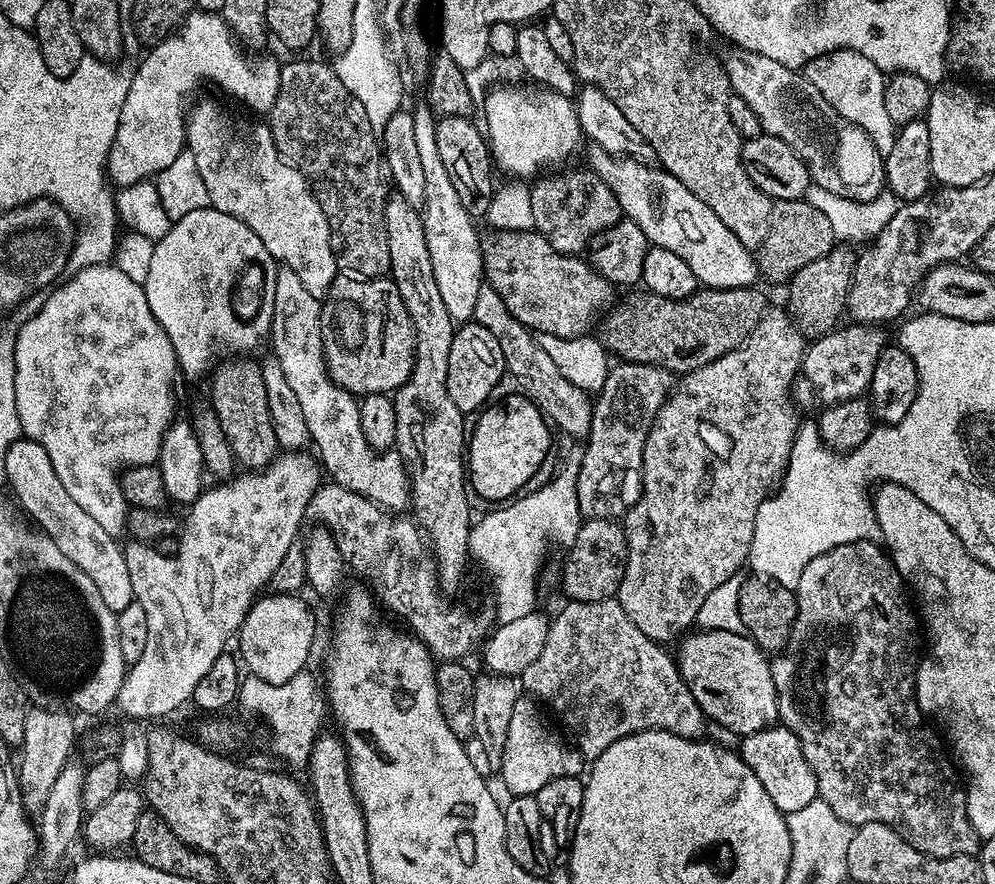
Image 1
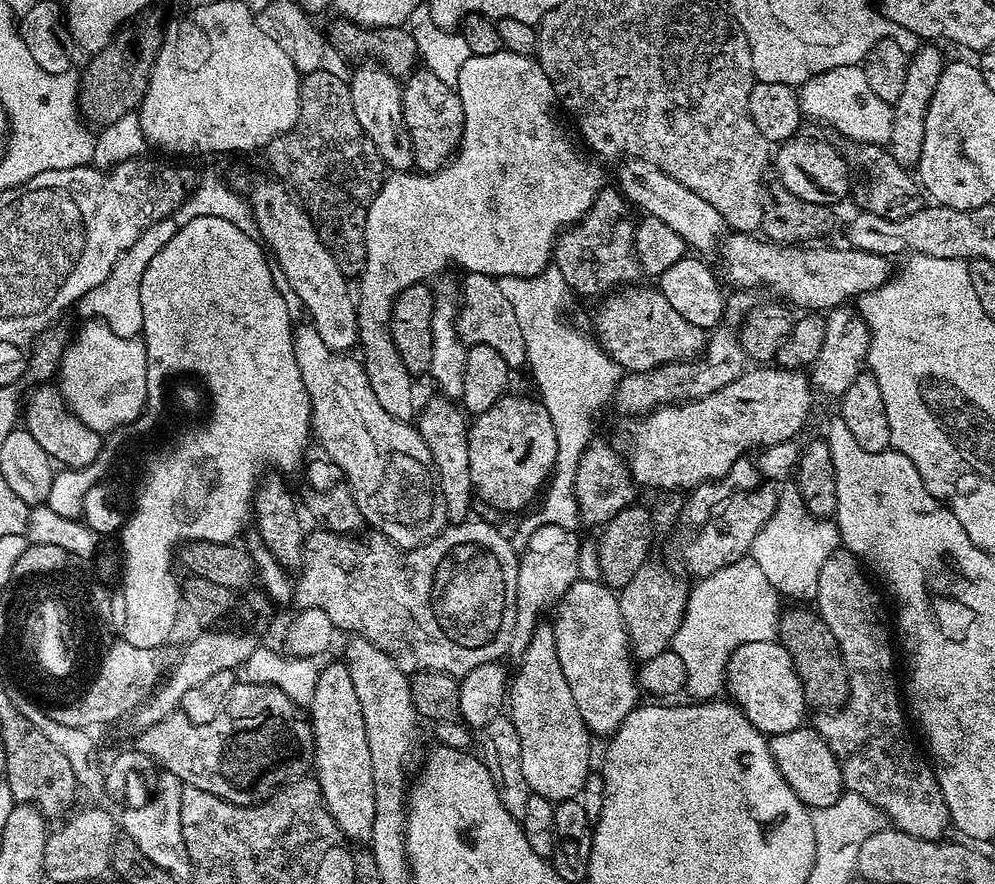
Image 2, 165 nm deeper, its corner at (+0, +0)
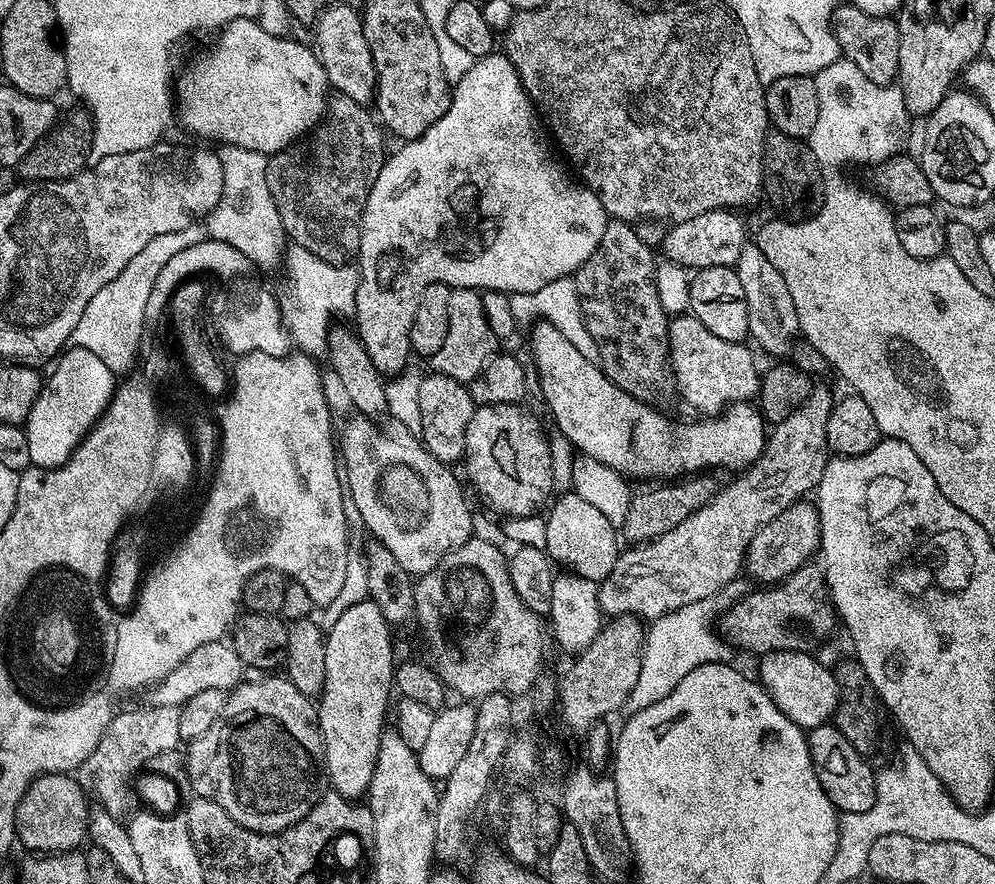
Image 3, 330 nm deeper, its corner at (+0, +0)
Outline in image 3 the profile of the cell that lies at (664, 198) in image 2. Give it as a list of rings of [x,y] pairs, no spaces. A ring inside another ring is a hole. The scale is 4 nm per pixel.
[[[755,242],[745,243],[740,257],[736,259],[738,282],[742,282],[742,291],[746,294],[748,307],[748,336],[757,349],[769,352],[774,358],[784,358],[793,351],[794,341],[800,336],[798,310],[794,306],[794,298],[790,298],[790,286],[786,286],[786,278],[762,254]]]

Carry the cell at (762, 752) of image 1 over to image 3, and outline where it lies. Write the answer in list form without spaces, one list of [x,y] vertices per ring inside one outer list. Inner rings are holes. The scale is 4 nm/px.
[[[832,722],[811,729],[807,738],[814,774],[826,798],[830,798],[830,802],[841,813],[870,810],[876,797],[876,772],[868,765],[866,757],[857,748],[850,746],[846,738],[842,738]]]

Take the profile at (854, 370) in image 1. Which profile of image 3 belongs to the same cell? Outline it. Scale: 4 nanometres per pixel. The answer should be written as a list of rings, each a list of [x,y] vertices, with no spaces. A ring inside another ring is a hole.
[[[537,319],[531,325],[532,337],[529,338],[528,344],[532,347],[532,360],[536,363],[536,376],[540,379],[540,392],[544,395],[544,404],[548,407],[548,412],[552,415],[552,420],[556,423],[555,431],[563,435],[572,444],[573,449],[581,456],[589,456],[598,462],[602,462],[607,468],[612,468],[615,472],[619,472],[624,478],[631,478],[630,476],[637,476],[640,480],[648,480],[644,482],[672,482],[677,478],[687,478],[693,474],[704,474],[709,470],[716,470],[712,468],[736,468],[735,470],[743,470],[749,464],[755,462],[763,452],[766,443],[766,421],[761,415],[761,410],[755,403],[745,402],[743,404],[730,404],[724,409],[719,416],[711,418],[697,419],[697,424],[671,424],[666,417],[663,416],[663,411],[657,410],[651,404],[644,404],[641,400],[635,400],[630,394],[626,394],[626,390],[619,388],[609,376],[604,374],[600,369],[599,363],[596,360],[586,358],[582,354],[582,350],[577,350],[571,342],[564,337],[558,330],[558,326],[554,326],[550,322]]]

